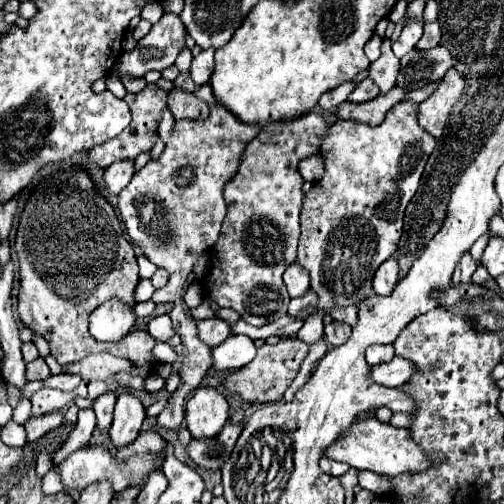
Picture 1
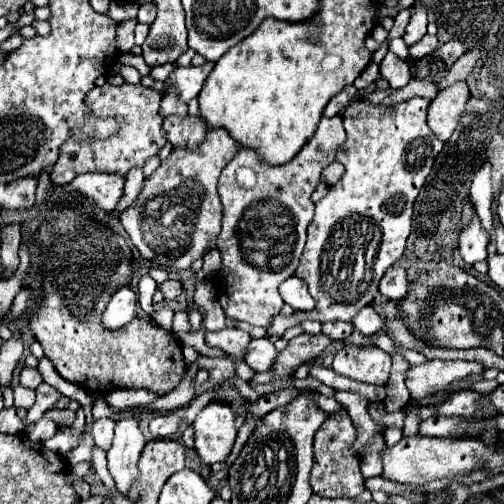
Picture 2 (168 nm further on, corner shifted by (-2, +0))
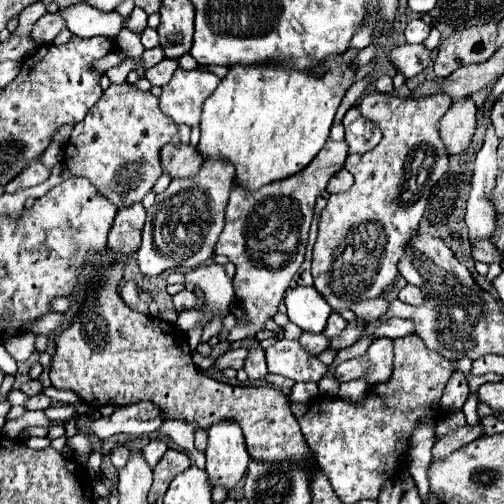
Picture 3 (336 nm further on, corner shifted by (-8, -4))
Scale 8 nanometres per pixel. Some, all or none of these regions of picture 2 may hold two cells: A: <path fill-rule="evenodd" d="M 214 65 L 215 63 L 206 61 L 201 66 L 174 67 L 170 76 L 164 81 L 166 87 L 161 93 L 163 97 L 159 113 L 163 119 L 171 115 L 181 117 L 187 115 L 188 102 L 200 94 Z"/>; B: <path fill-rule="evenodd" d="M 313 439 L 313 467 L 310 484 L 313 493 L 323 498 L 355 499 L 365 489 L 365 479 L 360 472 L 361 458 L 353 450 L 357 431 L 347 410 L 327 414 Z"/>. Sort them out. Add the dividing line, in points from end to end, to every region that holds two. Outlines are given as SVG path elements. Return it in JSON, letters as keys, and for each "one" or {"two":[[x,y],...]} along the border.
{"A":{"two":[[163,97],[172,89],[187,104]]},"B":"one"}

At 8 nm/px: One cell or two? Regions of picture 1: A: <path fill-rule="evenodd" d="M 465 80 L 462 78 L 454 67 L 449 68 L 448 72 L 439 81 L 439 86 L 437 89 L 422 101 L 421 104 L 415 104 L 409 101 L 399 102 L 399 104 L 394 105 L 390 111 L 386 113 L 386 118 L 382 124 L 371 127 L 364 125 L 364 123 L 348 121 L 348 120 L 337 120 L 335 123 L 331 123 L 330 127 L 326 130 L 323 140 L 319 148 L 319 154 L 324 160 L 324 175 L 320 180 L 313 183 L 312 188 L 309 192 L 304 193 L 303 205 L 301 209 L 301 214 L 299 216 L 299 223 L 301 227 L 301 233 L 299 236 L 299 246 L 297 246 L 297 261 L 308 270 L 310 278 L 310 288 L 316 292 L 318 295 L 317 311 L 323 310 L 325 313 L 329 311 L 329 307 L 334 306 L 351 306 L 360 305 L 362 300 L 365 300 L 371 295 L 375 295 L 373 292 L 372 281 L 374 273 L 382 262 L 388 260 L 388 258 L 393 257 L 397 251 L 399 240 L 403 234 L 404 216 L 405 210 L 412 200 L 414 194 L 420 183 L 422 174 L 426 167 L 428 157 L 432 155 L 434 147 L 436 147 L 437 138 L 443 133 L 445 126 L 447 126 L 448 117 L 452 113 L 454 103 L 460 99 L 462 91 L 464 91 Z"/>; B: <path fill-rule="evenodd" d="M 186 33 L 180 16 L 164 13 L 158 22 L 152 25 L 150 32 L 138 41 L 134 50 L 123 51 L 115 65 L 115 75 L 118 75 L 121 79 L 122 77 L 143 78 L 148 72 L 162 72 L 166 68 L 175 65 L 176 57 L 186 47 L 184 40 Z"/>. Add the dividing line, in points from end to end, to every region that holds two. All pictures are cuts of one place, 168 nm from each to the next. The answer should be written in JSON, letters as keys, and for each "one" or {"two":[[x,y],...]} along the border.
{"A":{"two":[[419,105],[416,111],[417,123],[436,139]]},"B":"one"}

